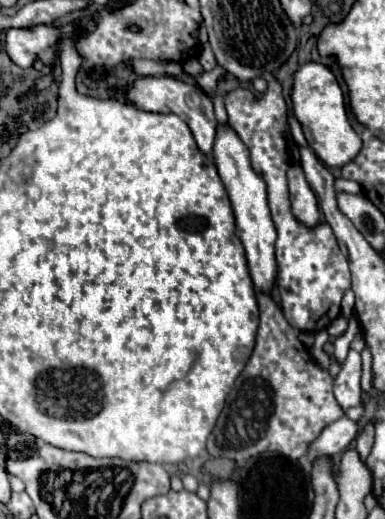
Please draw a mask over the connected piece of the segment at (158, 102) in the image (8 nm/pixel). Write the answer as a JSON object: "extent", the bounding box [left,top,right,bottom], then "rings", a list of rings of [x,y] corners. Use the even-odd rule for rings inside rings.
{"extent":[126,76,218,158],"rings":[[[146,76],[146,78],[136,80],[126,96],[128,96],[130,104],[134,104],[140,110],[172,112],[172,114],[180,116],[188,124],[188,128],[192,130],[192,136],[198,144],[198,150],[212,158],[212,146],[214,146],[218,122],[214,116],[214,104],[212,104],[210,96],[206,96],[198,86],[186,84],[180,78],[172,78],[172,76]]]}

